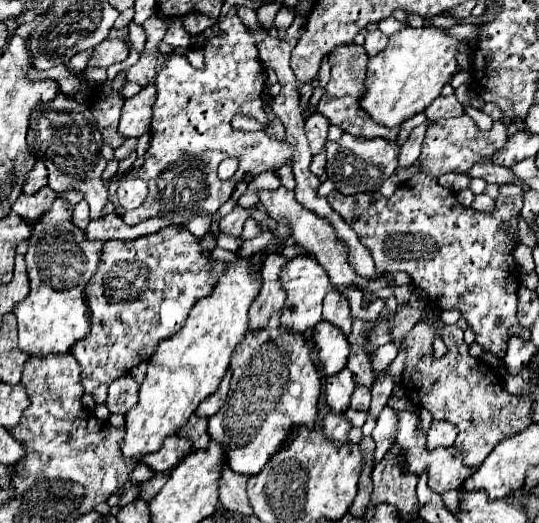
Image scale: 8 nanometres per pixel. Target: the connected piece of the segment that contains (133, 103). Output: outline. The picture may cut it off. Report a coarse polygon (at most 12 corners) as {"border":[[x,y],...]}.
{"border":[[156,86],[128,98],[118,126],[120,136],[150,132]]}

